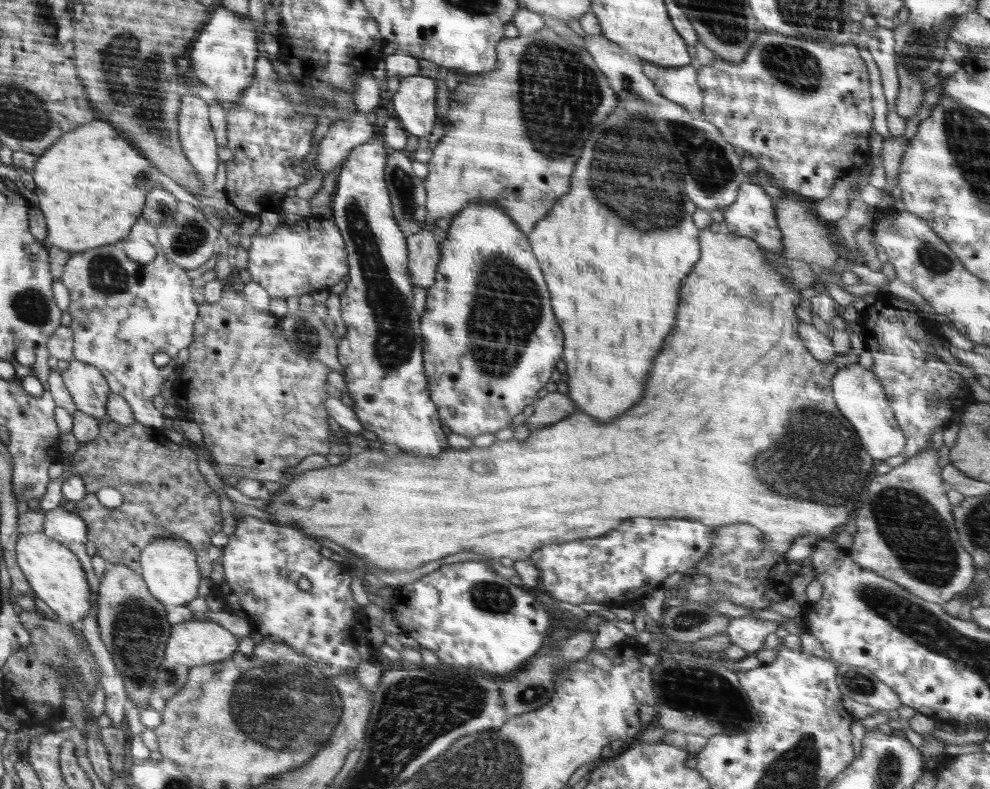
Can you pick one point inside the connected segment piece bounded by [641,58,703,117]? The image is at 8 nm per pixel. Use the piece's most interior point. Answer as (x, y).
(679, 84)

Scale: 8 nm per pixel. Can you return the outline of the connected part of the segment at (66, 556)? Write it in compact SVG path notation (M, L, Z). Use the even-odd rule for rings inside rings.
M43 533L18 534L14 548L18 567L38 598L46 602L60 620L82 629L83 620L92 608L92 587L77 555Z

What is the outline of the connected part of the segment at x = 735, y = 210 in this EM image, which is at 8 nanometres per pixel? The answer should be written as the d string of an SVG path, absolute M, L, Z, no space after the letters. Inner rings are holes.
M746 183L739 186L736 200L722 210L723 229L740 236L747 236L758 243L764 250L772 250L775 254L783 251L782 233L775 219L775 203L759 184Z

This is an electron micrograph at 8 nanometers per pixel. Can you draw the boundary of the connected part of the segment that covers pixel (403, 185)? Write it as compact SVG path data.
M391 151L384 168L391 213L406 239L420 232L427 213L427 192L422 180L414 174L412 162L402 151Z

